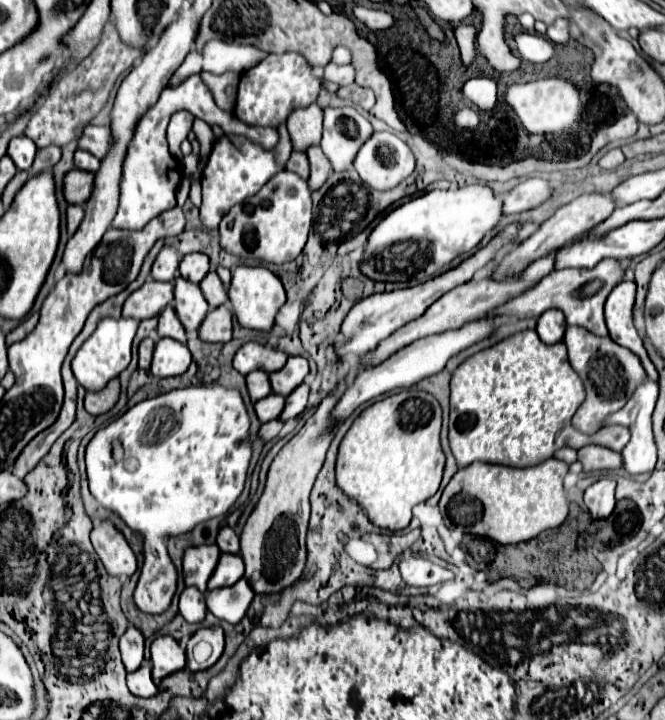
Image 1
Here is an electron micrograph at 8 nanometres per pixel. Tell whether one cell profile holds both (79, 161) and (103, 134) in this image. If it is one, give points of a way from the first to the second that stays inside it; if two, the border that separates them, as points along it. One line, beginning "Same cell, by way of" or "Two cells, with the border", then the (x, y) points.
Two cells, with the border (79, 148), (83, 149), (84, 151), (89, 151), (90, 153), (92, 153), (92, 155), (94, 155), (94, 157), (97, 157), (99, 160), (101, 160)

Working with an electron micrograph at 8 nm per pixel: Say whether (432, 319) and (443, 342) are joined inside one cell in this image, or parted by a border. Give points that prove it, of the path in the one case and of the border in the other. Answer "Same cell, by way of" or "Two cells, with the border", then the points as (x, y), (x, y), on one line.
Two cells, with the border (413, 343), (414, 341), (422, 340), (424, 337), (436, 336), (438, 333), (445, 333), (454, 329), (460, 329), (460, 327), (463, 327), (465, 324)

